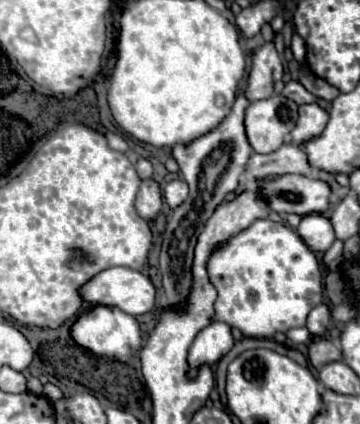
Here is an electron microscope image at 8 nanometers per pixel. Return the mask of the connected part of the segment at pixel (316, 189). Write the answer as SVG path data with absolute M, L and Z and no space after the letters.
M268 175L258 179L258 195L276 213L324 213L328 209L330 187L302 175Z

